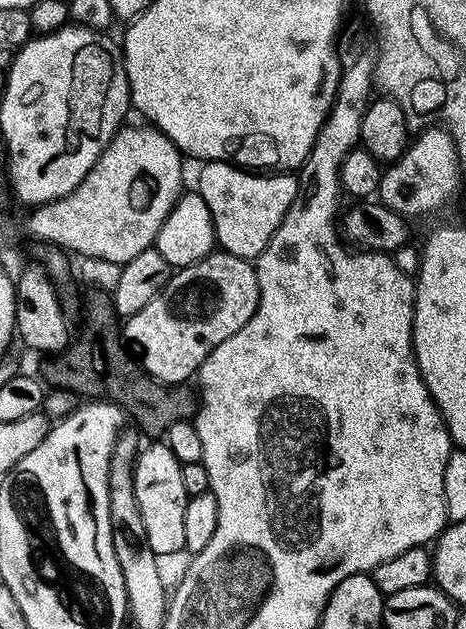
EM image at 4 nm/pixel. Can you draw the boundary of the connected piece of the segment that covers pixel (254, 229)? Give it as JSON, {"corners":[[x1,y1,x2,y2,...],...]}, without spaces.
{"corners":[[229,161,206,162,200,168,203,170,199,173,197,192,205,199,205,207,209,207,218,248,224,253,254,259,265,251,269,239,281,227,281,219,285,219,285,211,289,211,299,190,299,178,291,171,264,175,238,168,243,167]]}

